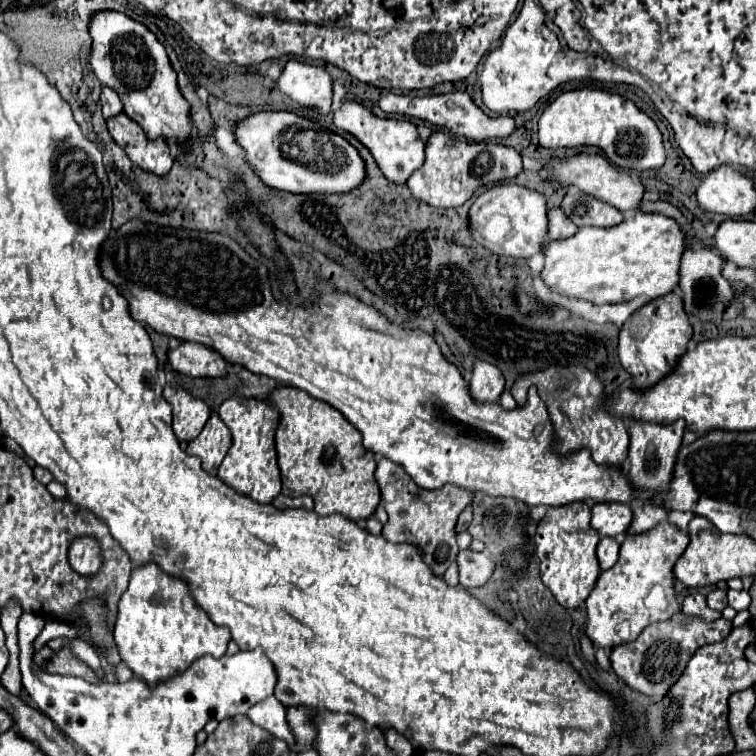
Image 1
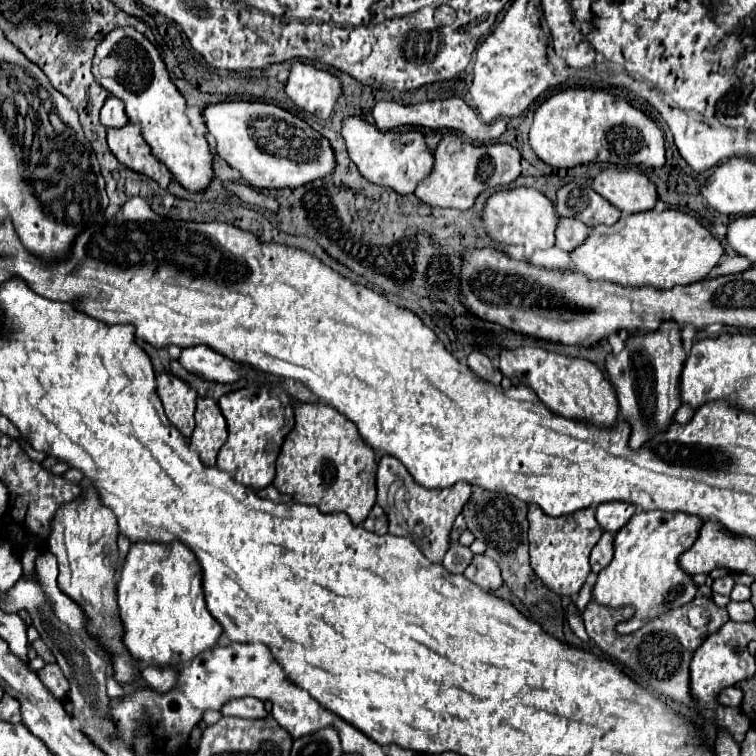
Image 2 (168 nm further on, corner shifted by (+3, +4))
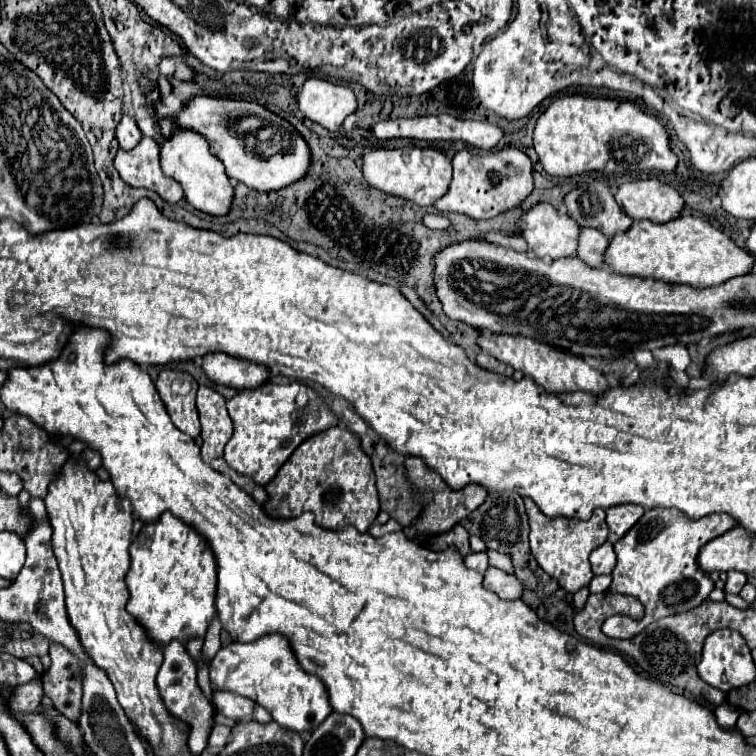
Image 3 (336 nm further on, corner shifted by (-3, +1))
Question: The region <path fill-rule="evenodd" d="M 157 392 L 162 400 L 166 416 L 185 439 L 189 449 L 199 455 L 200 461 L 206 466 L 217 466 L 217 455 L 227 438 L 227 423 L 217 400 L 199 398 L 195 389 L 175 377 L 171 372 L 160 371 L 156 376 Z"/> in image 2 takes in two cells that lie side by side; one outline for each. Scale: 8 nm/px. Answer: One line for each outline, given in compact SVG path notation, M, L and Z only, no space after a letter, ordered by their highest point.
M160 371L156 376L157 392L162 400L166 416L185 439L191 437L195 428L197 392L171 372Z
M197 398L195 413L195 428L188 438L189 449L199 455L200 461L206 466L217 466L217 455L227 438L227 423L217 400L212 398Z

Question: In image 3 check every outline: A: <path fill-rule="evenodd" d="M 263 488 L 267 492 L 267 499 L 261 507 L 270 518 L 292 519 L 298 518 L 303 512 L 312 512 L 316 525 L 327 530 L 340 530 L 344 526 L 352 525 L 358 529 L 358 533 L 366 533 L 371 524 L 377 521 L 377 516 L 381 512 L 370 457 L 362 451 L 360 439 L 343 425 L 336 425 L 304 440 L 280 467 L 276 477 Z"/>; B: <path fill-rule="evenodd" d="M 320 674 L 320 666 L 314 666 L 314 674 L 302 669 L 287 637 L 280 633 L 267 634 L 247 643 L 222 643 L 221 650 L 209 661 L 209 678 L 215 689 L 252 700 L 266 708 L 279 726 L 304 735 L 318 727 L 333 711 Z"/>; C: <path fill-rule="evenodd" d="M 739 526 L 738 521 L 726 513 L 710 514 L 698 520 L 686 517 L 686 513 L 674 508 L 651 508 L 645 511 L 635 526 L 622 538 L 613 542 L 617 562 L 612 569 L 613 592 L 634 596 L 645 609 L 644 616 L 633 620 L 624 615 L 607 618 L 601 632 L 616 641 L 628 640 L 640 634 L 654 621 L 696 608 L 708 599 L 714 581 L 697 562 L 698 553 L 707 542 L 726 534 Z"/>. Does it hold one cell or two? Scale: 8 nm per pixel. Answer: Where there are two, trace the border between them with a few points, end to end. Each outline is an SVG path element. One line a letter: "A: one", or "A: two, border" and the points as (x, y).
A: one
B: one
C: one

